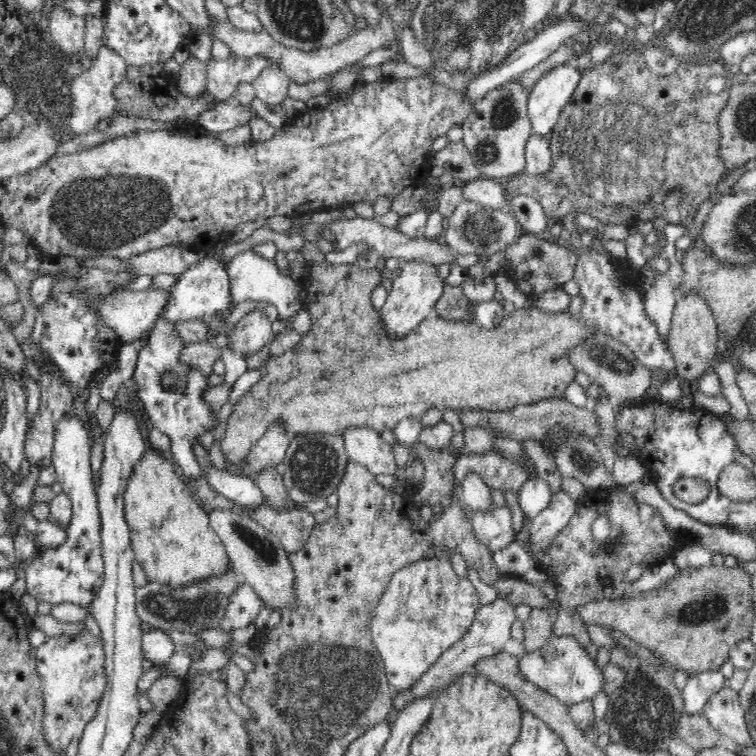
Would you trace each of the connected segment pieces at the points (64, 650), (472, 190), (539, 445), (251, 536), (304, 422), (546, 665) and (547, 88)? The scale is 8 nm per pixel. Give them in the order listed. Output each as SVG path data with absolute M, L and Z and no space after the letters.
M84 629L81 634L73 638L67 635L59 637L48 637L44 644L37 648L37 672L42 680L46 704L46 714L44 716L46 738L54 748L54 754L66 751L72 740L80 740L86 724L96 716L100 698L106 688L106 673L104 673L105 652L102 637L96 637Z
M476 178L462 184L463 197L486 209L507 210L509 208L504 198L503 182L490 178Z
M522 440L520 441L525 452L529 456L529 462L533 464L532 474L540 476L545 480L552 491L552 494L560 492L562 486L562 476L557 469L554 455L550 447L543 440Z
M240 508L208 510L209 523L227 550L232 568L240 574L254 592L272 608L290 608L296 604L294 574L287 562L287 550L278 536L271 534L260 523L250 518Z
M306 298L306 301L308 301L307 312L311 317L310 332L306 336L301 336L298 346L294 346L289 351L284 352L284 354L280 356L269 355L268 360L259 368L260 372L262 372L262 378L236 402L234 410L228 417L224 436L219 445L224 458L226 458L227 466L237 474L243 472L241 468L246 466L249 452L253 450L254 445L262 436L266 434L268 426L279 417L286 420L286 429L290 439L294 436L300 436L300 434L314 434L314 432L342 436L348 428L356 426L367 426L379 433L384 432L384 430L392 431L403 418L421 418L422 414L426 414L430 408L451 408L458 411L480 409L500 413L510 411L518 405L530 405L543 399L563 398L566 388L575 380L575 376L578 373L576 367L567 358L567 349L578 346L580 342L585 343L585 340L596 332L602 334L597 328L588 327L588 325L580 323L579 316L576 314L569 314L568 311L551 313L550 311L542 311L534 307L530 308L529 306L521 310L509 308L500 326L494 328L494 330L485 330L475 320L472 323L464 323L456 320L442 320L440 317L433 315L425 319L417 329L410 332L404 339L387 340L386 333L380 327L380 310L376 310L374 305L371 304L371 298L328 298L328 304L324 308L320 308L320 310L318 310L316 300L312 300L312 298L308 300Z
M553 635L542 648L534 653L524 653L518 660L522 675L536 683L566 706L575 705L592 698L602 691L602 671L590 657L578 639L572 635Z
M575 63L550 69L528 92L527 108L531 129L544 138L550 138L562 109L572 98L581 79Z

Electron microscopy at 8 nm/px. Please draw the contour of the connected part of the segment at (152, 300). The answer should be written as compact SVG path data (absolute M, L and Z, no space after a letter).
M152 288L144 291L120 290L114 295L110 295L100 303L94 303L93 310L97 310L102 316L102 322L105 322L114 333L122 340L123 344L130 344L138 337L144 336L146 332L152 330L166 310L168 301L168 290L154 290Z

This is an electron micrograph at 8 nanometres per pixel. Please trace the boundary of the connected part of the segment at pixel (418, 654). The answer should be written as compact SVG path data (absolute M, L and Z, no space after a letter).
M444 557L418 560L394 573L374 608L374 616L371 620L374 646L382 660L387 682L392 690L398 691L399 694L412 690L442 654L458 644L468 634L480 605L478 593L472 582L454 571L452 563Z

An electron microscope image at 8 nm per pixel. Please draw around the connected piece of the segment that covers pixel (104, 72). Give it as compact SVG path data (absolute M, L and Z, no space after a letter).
M103 42L100 48L98 59L94 64L83 72L82 76L74 78L70 84L74 110L72 110L72 116L68 118L68 124L78 134L93 131L100 120L108 120L111 113L115 112L116 102L114 98L111 98L111 89L122 80L128 66L118 53L110 50Z

